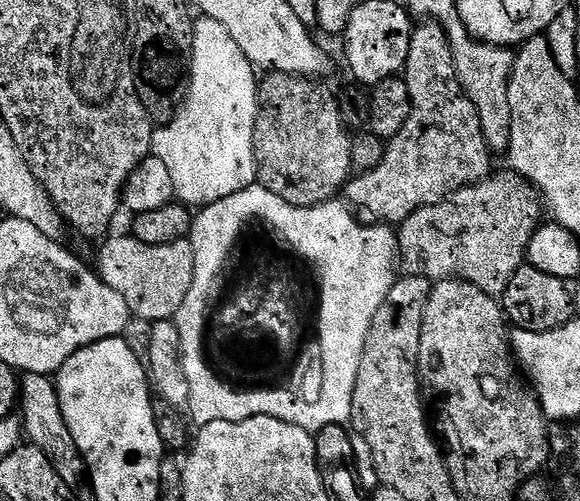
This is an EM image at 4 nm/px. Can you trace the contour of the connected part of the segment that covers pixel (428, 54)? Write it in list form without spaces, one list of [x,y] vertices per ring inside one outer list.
[[[420,22],[413,27],[406,79],[412,98],[412,113],[408,125],[387,141],[382,162],[374,166],[374,170],[353,175],[346,185],[349,205],[358,210],[361,208],[366,215],[373,216],[368,217],[373,221],[385,222],[390,226],[407,220],[419,208],[434,206],[448,199],[467,184],[478,184],[481,180],[487,180],[494,172],[494,152],[488,142],[485,121],[479,108],[464,89],[456,67],[456,53],[453,52],[452,43],[441,23]]]

